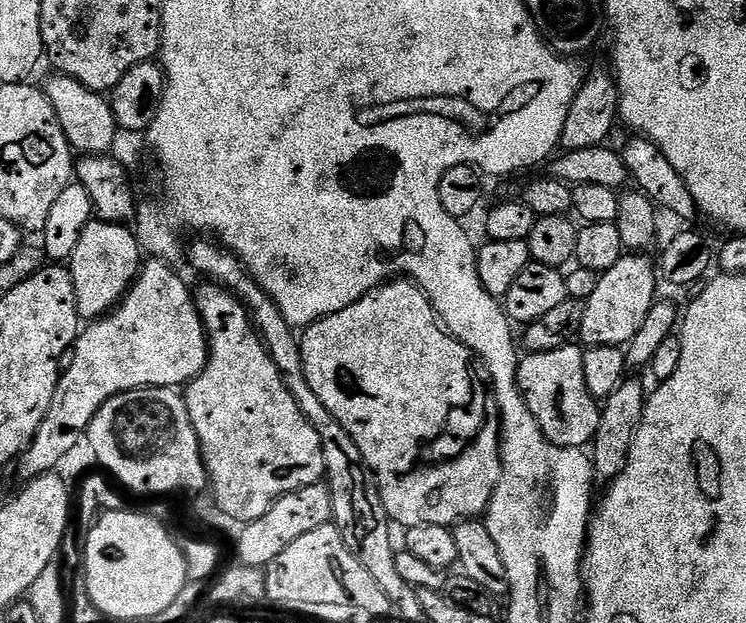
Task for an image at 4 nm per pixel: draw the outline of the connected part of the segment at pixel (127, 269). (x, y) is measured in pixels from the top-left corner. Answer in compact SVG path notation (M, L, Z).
M93 218L86 230L82 230L82 238L78 238L78 246L70 261L81 321L91 322L107 316L123 300L139 276L141 267L142 249L135 231L123 224Z

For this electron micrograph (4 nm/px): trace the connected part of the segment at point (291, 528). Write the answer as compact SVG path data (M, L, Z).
M327 483L302 486L298 490L288 492L285 496L277 496L276 501L262 514L262 518L254 518L243 525L240 537L236 540L236 557L239 563L255 568L267 569L269 564L290 546L302 534L310 534L310 530L318 530L318 526L333 523L332 491Z

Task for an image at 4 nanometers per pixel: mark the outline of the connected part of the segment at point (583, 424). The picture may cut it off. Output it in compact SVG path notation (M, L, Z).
M573 342L558 350L527 353L520 361L518 382L530 414L538 422L542 434L559 448L584 448L591 445L600 425L601 405L586 386L582 371L584 348Z

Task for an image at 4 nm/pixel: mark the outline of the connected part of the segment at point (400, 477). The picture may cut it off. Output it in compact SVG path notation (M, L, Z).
M407 278L389 280L387 284L382 284L358 298L354 306L346 306L346 310L338 310L338 314L330 314L309 324L303 329L299 342L302 366L306 370L306 382L310 382L310 390L318 394L322 406L326 406L326 410L330 410L330 414L334 414L334 418L342 422L346 434L354 438L354 446L358 446L365 466L371 470L372 477L376 480L382 506L393 525L401 529L427 524L455 526L462 520L474 520L487 513L490 498L500 481L500 425L493 422L494 408L490 403L490 384L482 371L478 357L465 344L458 342L458 338L450 335L447 328L441 324L430 298L420 289L419 284Z

